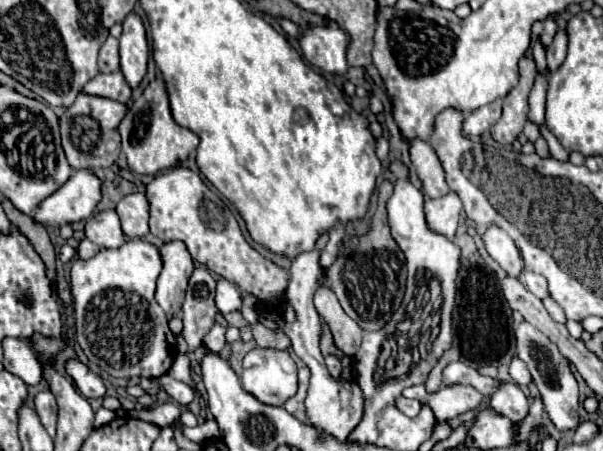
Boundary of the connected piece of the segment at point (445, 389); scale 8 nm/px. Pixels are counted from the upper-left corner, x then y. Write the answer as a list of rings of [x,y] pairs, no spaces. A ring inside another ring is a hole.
[[[469,384],[441,386],[441,390],[437,390],[433,394],[427,392],[425,386],[411,386],[411,388],[403,390],[403,396],[415,398],[423,406],[429,406],[435,412],[437,420],[453,418],[467,410],[475,410],[475,408],[479,408],[479,402],[481,402],[479,392],[475,388],[471,388]]]

